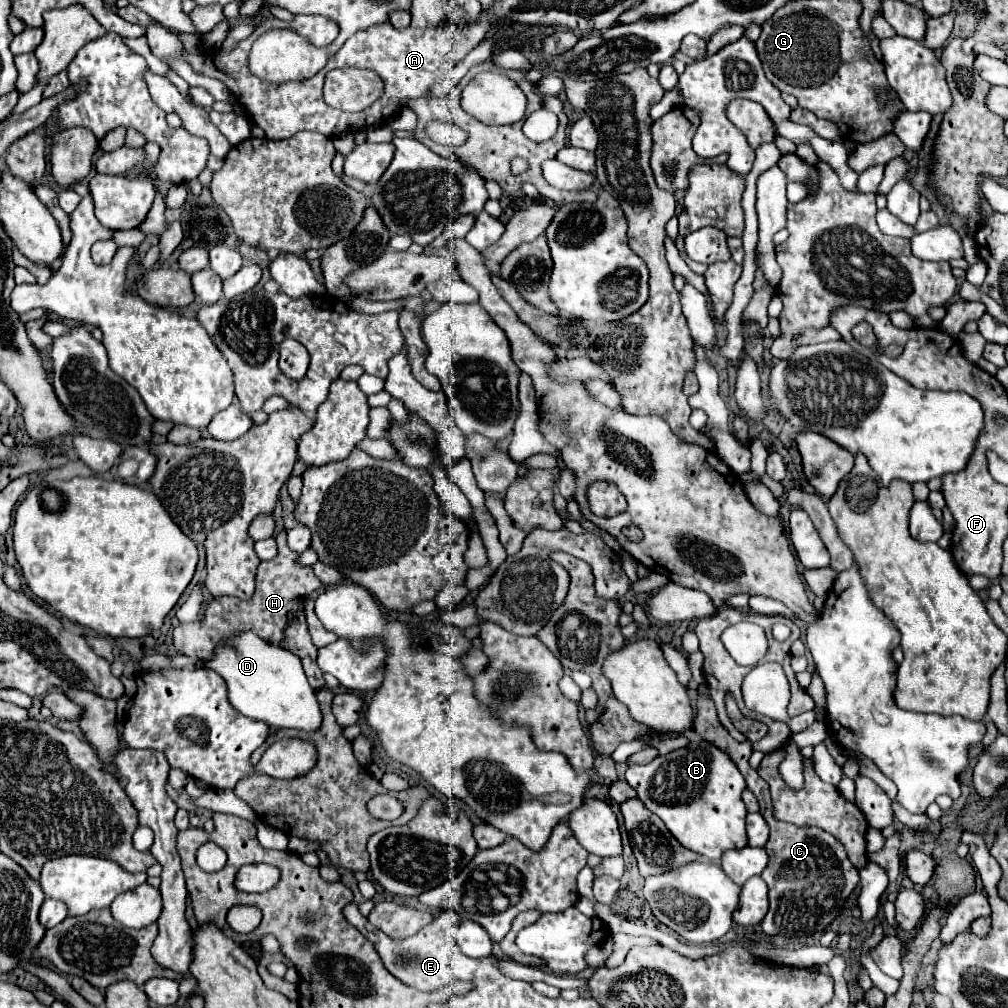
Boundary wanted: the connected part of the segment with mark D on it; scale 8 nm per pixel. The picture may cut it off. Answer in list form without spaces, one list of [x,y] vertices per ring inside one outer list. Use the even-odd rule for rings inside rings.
[[[240,631],[234,637],[222,639],[214,647],[212,659],[204,659],[202,665],[226,681],[228,701],[242,715],[274,727],[304,731],[320,727],[322,713],[314,697],[314,689],[306,681],[300,659],[294,653],[260,639],[256,633]]]

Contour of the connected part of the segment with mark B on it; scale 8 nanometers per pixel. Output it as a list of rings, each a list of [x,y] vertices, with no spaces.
[[[702,741],[686,749],[660,755],[646,765],[630,765],[626,781],[636,789],[638,799],[656,813],[668,831],[690,851],[718,861],[726,849],[748,845],[744,819],[746,807],[740,799],[746,783],[728,755],[718,747]]]

